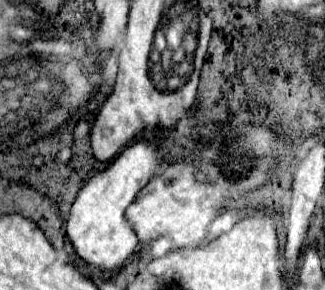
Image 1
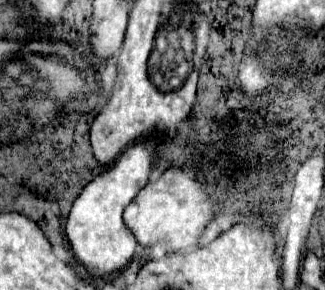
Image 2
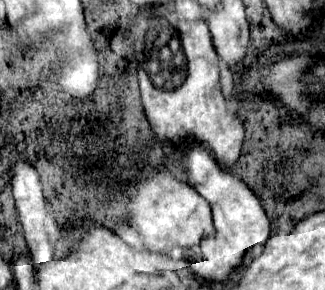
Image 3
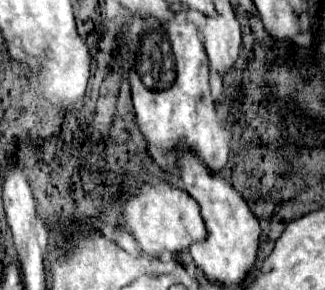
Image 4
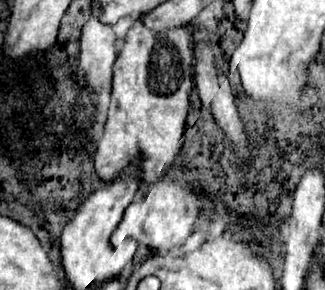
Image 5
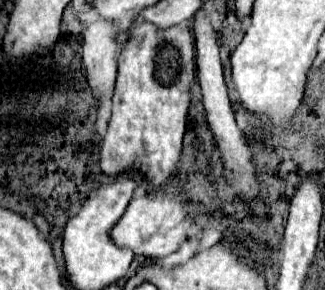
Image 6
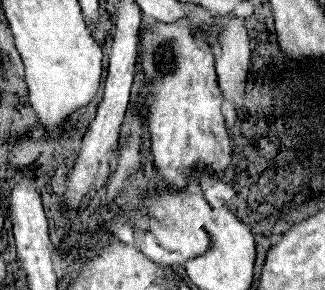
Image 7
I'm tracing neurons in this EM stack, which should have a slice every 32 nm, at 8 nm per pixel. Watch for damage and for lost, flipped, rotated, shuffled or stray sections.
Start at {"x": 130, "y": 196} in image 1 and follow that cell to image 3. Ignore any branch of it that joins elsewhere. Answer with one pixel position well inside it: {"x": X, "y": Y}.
{"x": 240, "y": 230}

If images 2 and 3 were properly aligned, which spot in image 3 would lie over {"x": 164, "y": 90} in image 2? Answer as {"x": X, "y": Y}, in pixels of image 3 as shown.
{"x": 170, "y": 89}

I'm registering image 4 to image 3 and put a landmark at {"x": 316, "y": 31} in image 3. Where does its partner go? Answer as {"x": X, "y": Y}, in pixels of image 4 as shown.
{"x": 306, "y": 32}

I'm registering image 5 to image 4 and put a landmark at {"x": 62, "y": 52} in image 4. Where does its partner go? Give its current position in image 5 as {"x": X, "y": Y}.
{"x": 265, "y": 45}

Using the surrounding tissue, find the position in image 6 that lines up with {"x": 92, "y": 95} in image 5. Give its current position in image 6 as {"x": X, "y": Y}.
{"x": 95, "y": 88}

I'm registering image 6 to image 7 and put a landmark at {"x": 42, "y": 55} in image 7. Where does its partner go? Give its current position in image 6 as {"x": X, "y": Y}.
{"x": 290, "y": 62}

